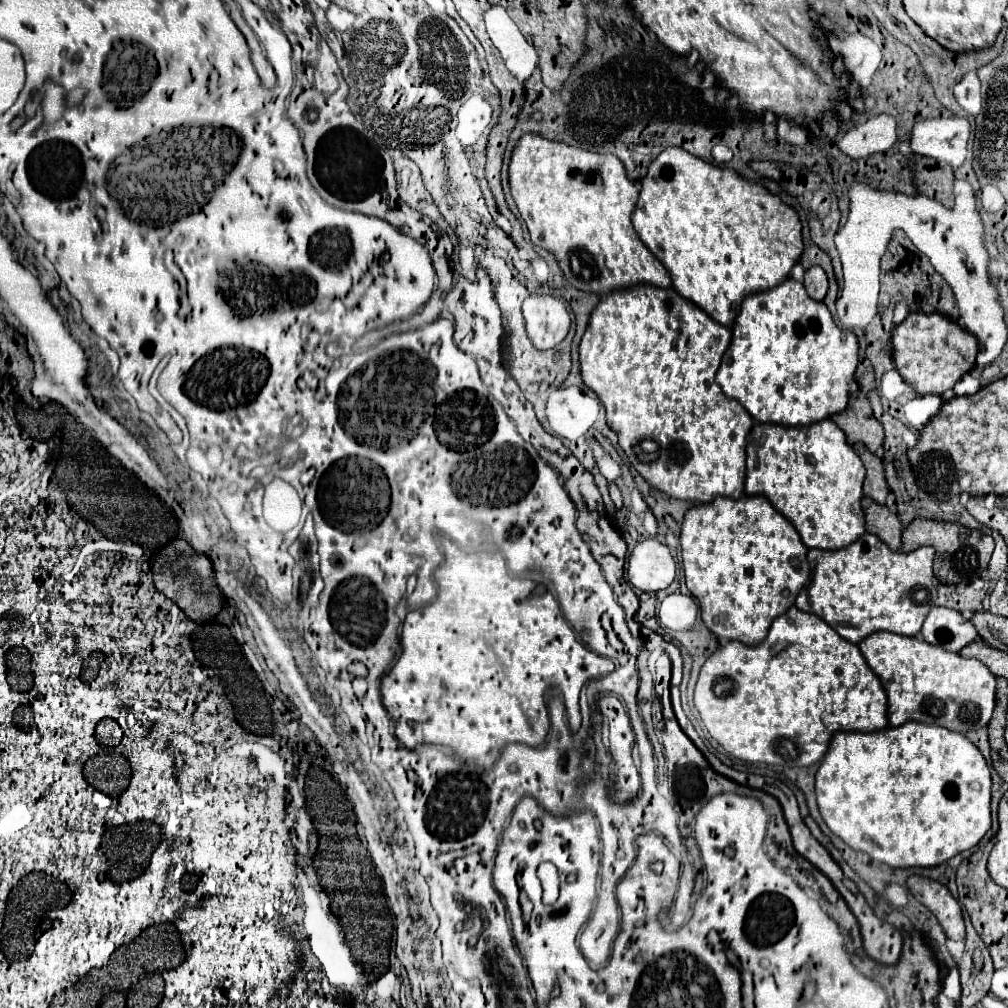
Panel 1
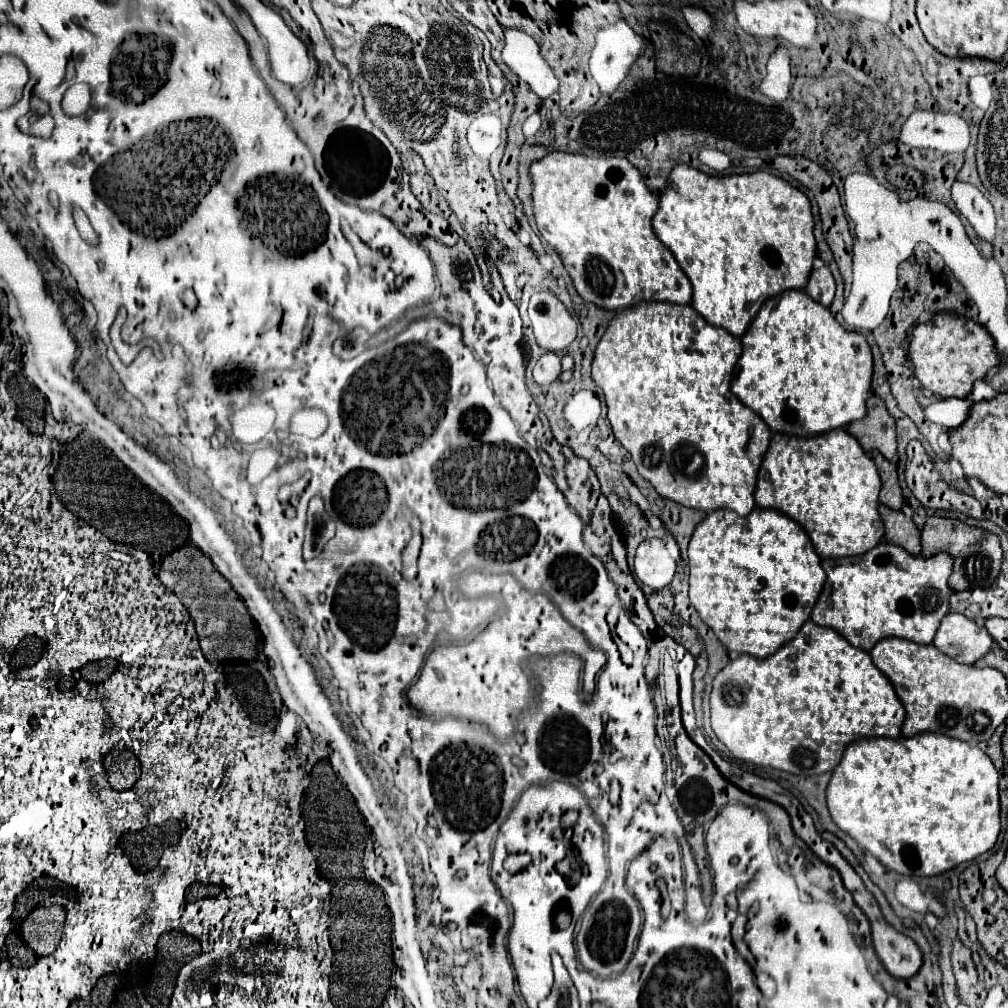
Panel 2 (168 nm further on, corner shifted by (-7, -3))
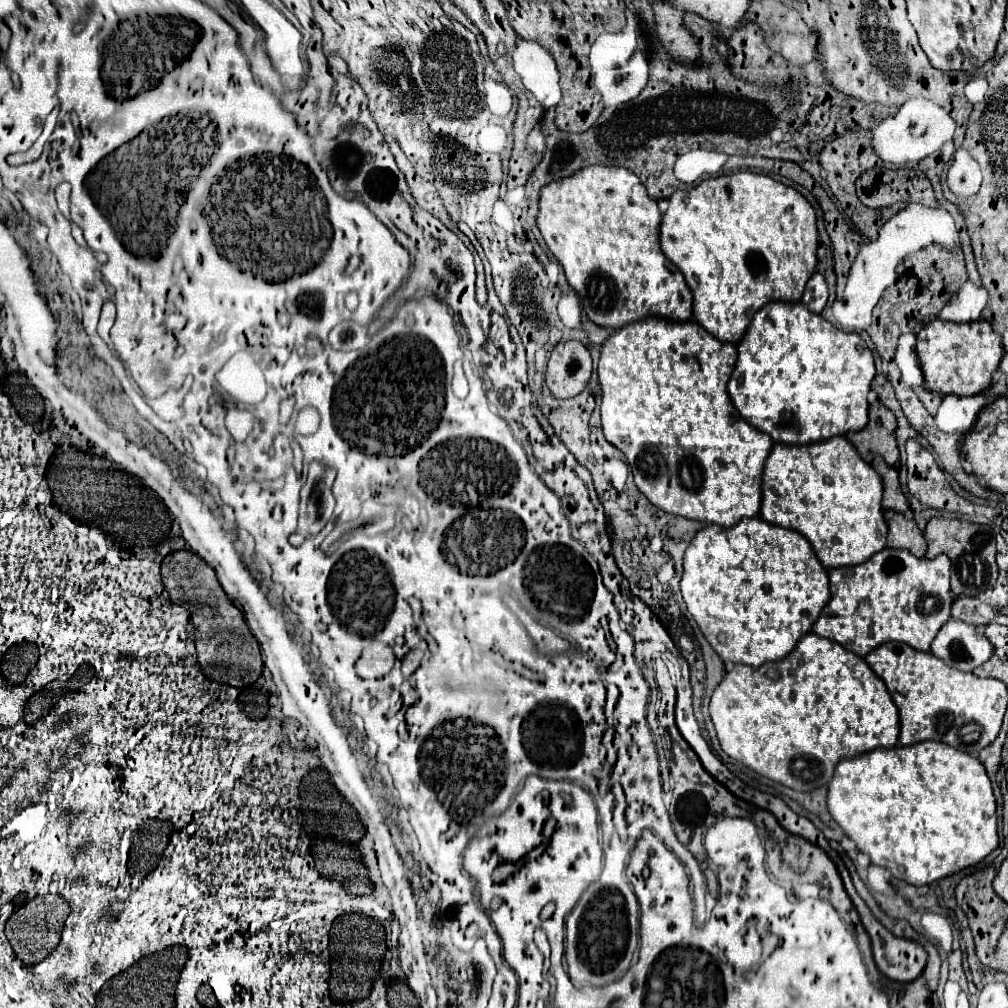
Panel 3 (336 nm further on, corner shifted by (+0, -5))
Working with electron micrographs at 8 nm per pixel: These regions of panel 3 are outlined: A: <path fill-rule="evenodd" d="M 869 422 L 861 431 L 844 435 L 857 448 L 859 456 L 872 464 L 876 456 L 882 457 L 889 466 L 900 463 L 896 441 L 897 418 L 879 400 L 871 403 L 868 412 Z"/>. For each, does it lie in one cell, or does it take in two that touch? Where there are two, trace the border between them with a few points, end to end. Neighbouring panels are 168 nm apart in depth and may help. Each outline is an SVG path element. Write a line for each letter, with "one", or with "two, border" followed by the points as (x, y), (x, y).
A: one

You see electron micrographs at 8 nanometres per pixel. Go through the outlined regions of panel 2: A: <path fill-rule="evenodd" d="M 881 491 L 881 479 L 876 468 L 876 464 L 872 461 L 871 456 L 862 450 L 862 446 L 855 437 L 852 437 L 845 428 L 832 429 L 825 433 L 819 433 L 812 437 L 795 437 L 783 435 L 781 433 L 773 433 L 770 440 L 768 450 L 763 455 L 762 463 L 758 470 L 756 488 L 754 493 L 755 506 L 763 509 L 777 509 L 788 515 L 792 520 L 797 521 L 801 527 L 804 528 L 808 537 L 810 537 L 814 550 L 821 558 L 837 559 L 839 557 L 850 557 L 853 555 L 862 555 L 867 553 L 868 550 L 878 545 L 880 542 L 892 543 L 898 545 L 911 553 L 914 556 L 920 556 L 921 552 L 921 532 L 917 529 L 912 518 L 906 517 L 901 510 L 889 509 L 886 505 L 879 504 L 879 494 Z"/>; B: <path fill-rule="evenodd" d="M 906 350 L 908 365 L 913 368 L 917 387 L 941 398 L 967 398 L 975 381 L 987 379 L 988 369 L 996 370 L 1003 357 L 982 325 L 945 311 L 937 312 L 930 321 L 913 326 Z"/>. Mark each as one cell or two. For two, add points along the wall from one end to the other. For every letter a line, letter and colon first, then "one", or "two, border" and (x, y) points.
A: two, border (879, 504), (877, 506), (877, 513), (883, 525), (882, 538), (884, 540)
B: one

